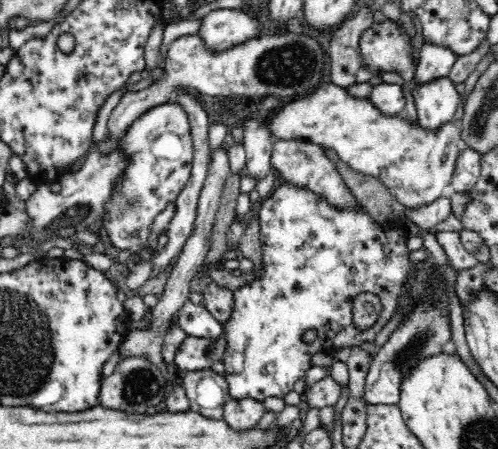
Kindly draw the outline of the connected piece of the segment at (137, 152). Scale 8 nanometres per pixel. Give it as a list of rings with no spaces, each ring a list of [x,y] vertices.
[[[174,102],[164,103],[147,110],[142,116],[138,116],[126,128],[126,132],[114,140],[114,148],[106,154],[122,153],[126,157],[124,160],[126,168],[114,180],[114,186],[110,190],[111,198],[106,203],[105,214],[102,218],[103,226],[114,247],[120,251],[131,251],[132,260],[148,249],[154,218],[166,209],[168,203],[175,203],[178,200],[178,195],[191,177],[194,152],[191,135],[192,123],[182,106]]]

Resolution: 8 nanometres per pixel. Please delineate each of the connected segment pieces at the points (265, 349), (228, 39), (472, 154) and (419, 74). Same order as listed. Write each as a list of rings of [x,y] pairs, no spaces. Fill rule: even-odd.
[[[282,183],[278,189],[271,193],[267,200],[261,201],[257,208],[259,215],[257,224],[260,225],[260,241],[262,244],[262,268],[256,276],[256,280],[248,286],[244,286],[239,290],[233,292],[234,304],[232,304],[232,314],[228,318],[228,322],[223,323],[223,336],[226,340],[226,347],[224,357],[222,358],[224,373],[221,374],[228,383],[228,392],[226,393],[227,399],[242,400],[243,398],[250,398],[258,402],[263,402],[270,396],[277,396],[278,398],[284,398],[288,392],[294,390],[294,384],[298,380],[305,378],[306,371],[311,367],[310,358],[316,353],[324,355],[332,354],[336,352],[339,347],[358,347],[361,342],[373,343],[375,335],[384,328],[386,322],[390,322],[392,314],[396,308],[398,308],[398,298],[402,294],[402,288],[404,288],[404,282],[408,280],[408,274],[417,268],[410,263],[410,253],[406,247],[406,243],[409,239],[409,233],[405,232],[405,226],[400,224],[382,224],[378,226],[378,223],[372,219],[366,212],[364,214],[357,214],[357,212],[349,212],[349,210],[335,210],[332,206],[329,206],[325,200],[319,200],[316,193],[302,189],[302,187],[292,187],[288,183]],[[371,292],[380,299],[382,308],[378,316],[378,320],[372,326],[369,326],[365,330],[360,330],[357,324],[353,321],[353,300],[360,293]],[[308,330],[316,331],[316,339],[312,343],[307,343],[303,340],[305,333]]]
[[[243,8],[239,9],[218,9],[208,13],[200,22],[200,26],[196,35],[200,35],[200,39],[204,41],[206,51],[210,53],[219,53],[220,51],[235,47],[244,42],[246,38],[258,36],[260,32],[260,20],[252,17],[250,13],[246,13]]]
[[[466,147],[458,152],[450,182],[456,191],[471,190],[478,182],[481,175],[481,155],[476,150]]]
[[[430,43],[424,44],[414,72],[416,85],[423,85],[447,77],[456,59],[456,55],[446,47]]]

